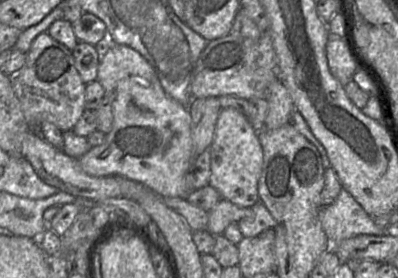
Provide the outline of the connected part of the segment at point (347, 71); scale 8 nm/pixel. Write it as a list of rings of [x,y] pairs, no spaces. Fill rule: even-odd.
[[[329,34],[326,57],[331,74],[341,85],[347,85],[358,70],[358,66],[350,55],[343,36]]]

